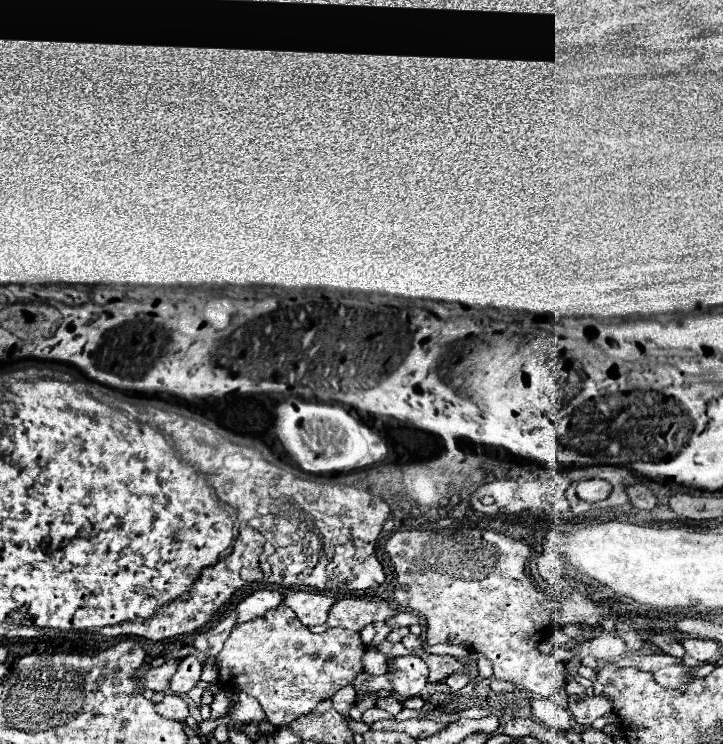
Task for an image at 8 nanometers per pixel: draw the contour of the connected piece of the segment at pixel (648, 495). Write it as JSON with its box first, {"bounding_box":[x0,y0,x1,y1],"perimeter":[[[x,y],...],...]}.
{"bounding_box":[627,484,657,510],"perimeter":[[[635,484],[635,486],[627,486],[627,496],[633,508],[637,510],[651,510],[657,504],[655,494],[643,486],[643,484]]]}

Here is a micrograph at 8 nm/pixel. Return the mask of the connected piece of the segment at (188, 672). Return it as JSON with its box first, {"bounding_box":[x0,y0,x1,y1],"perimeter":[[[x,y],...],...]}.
{"bounding_box":[171,656,201,694],"perimeter":[[[187,656],[179,662],[177,674],[171,678],[171,690],[175,694],[185,694],[189,692],[197,680],[201,678],[201,660],[197,656]]]}

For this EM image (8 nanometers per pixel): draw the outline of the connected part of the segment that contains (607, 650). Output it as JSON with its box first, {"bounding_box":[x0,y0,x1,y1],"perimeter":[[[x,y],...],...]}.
{"bounding_box":[573,632,627,662],"perimeter":[[[603,632],[591,640],[579,642],[577,648],[573,648],[573,652],[583,654],[583,656],[589,654],[589,656],[595,656],[597,660],[615,662],[627,652],[627,646],[617,632]]]}

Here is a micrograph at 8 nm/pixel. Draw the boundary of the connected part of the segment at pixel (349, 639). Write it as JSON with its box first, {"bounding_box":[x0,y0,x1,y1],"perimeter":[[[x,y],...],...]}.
{"bounding_box":[205,606,367,728],"perimeter":[[[279,606],[255,620],[233,626],[223,650],[215,658],[205,658],[205,664],[215,666],[219,686],[253,696],[259,700],[267,720],[283,728],[331,698],[339,688],[351,684],[363,672],[361,658],[365,650],[367,646],[359,632],[329,628],[313,634],[291,608]]]}

